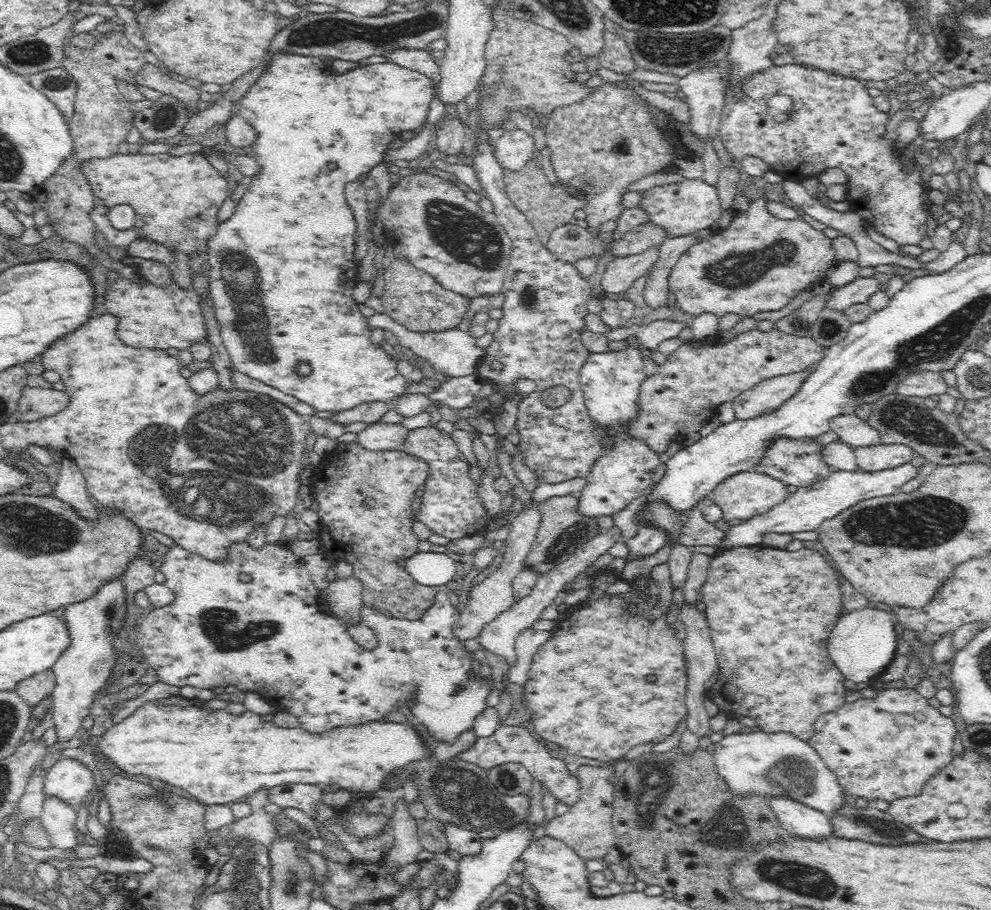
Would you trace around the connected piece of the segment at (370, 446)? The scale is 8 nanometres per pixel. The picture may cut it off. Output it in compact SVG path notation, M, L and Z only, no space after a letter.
M371 423L371 426L356 433L356 442L366 450L400 450L408 429L396 423Z

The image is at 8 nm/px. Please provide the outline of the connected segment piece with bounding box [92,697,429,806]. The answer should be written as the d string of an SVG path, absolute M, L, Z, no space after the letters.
M180 697L176 706L162 704L158 700L142 703L122 722L112 724L96 736L92 746L96 746L108 762L127 774L142 774L162 780L168 787L195 798L205 806L238 803L253 791L284 787L288 782L337 784L348 791L372 791L386 774L391 774L396 768L407 767L414 761L424 760L429 755L427 744L424 744L418 731L405 723L368 720L362 724L334 726L326 732L308 732L302 727L282 728L249 710L234 715L225 709L198 709L196 701L186 697Z

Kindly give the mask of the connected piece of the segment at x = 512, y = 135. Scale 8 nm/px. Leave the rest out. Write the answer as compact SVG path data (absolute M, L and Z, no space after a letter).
M521 129L508 130L496 138L490 140L494 159L498 165L506 171L520 171L534 158L533 137Z

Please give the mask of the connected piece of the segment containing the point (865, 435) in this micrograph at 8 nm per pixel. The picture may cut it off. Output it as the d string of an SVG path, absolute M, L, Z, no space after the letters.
M855 414L836 416L829 422L830 428L851 446L872 446L880 444L880 433L866 420Z

